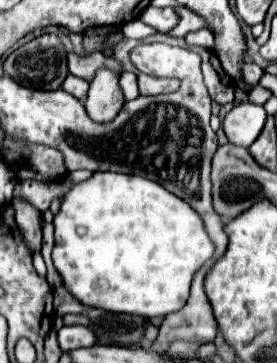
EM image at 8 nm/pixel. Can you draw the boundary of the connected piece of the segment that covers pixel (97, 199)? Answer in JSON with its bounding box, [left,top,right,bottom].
[52,172,214,318]

